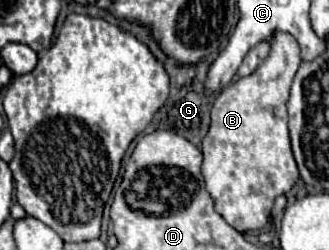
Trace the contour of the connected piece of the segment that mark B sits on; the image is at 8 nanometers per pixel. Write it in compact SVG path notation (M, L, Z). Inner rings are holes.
M277 32L271 40L269 58L257 68L255 74L239 78L229 84L213 102L211 108L211 128L203 138L203 178L205 188L215 200L215 210L231 224L237 232L245 234L249 230L263 230L271 220L273 202L277 196L287 194L293 184L299 180L297 164L293 160L289 130L287 130L287 100L293 76L301 64L299 46L291 34Z

